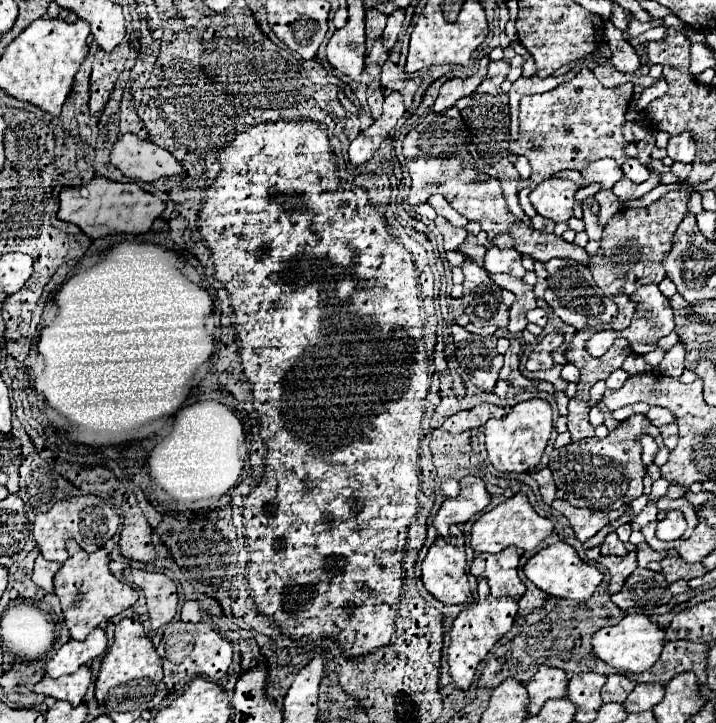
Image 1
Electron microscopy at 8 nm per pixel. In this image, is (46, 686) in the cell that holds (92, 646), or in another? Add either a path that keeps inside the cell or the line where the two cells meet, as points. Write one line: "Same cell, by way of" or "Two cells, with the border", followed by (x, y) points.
Two cells, with the border (45, 677), (56, 679), (60, 676), (73, 674), (74, 672), (78, 671), (78, 668), (89, 666)

